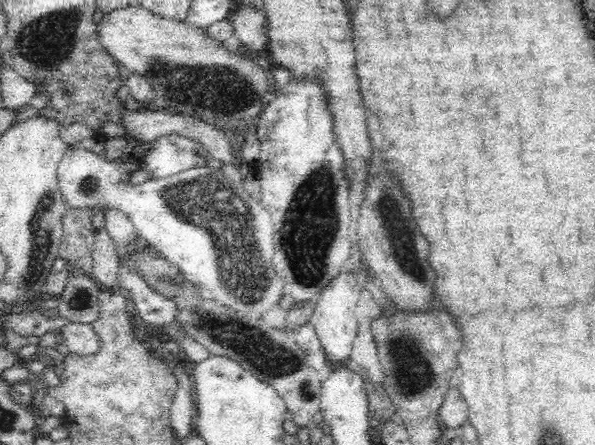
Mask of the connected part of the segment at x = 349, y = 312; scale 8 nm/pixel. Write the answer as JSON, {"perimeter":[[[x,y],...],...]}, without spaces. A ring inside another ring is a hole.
{"perimeter":[[[342,271],[335,275],[328,285],[320,289],[315,300],[315,308],[309,321],[316,328],[322,351],[332,365],[350,363],[352,341],[356,338],[359,320],[356,316],[361,289],[353,272]]]}

